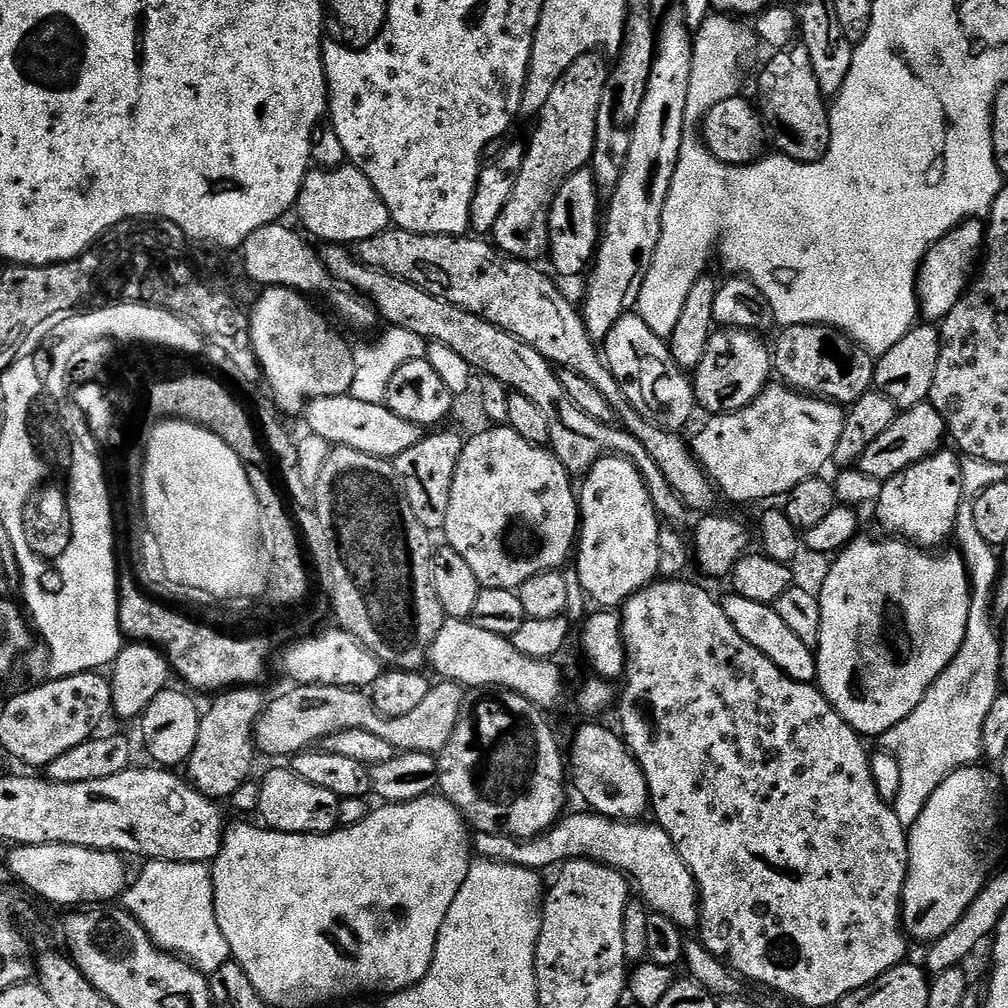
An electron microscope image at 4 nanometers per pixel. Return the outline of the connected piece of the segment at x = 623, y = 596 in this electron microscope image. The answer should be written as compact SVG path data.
M603 456L578 488L580 531L574 565L587 599L604 610L623 606L639 588L660 576L658 534L662 527L642 474L623 456Z

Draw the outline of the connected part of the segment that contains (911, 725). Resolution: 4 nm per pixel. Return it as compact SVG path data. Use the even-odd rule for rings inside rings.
M964 464L964 497L958 506L954 540L960 543L958 551L964 558L964 565L968 567L968 578L972 585L966 638L958 654L954 654L950 666L938 674L922 702L918 702L918 706L905 720L898 722L895 728L882 737L883 751L898 758L898 766L902 769L902 786L898 790L894 807L898 822L902 822L905 830L918 822L918 814L922 814L926 802L940 784L952 773L975 765L981 759L984 751L982 726L986 726L986 714L990 714L994 698L1002 691L1002 641L996 633L997 621L994 619L994 593L1000 582L1002 560L996 557L997 549L986 542L986 538L982 538L982 533L974 523L974 504L978 494L982 494L982 490L986 490L989 483L997 479L996 472L998 468L995 464Z

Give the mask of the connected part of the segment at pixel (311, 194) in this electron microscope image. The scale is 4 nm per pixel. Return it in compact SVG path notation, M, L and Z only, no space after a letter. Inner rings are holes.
M351 166L313 167L302 182L294 216L300 219L299 227L309 237L317 236L318 239L324 240L320 242L325 245L358 246L366 238L374 238L389 231L392 224L387 202L381 198L378 190L374 190L370 178L366 178L366 174Z

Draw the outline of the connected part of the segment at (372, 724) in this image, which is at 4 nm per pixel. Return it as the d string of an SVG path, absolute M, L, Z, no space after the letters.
M453 680L433 683L426 699L412 713L402 714L402 718L383 716L374 706L371 695L364 690L321 684L301 684L289 689L289 692L282 693L277 700L267 701L265 710L256 723L254 739L257 749L263 755L265 752L268 756L291 758L342 730L370 730L370 734L386 738L386 742L390 742L397 753L439 754L446 742L450 742L450 734L454 734L454 726L458 726L460 712L466 703L465 689Z

